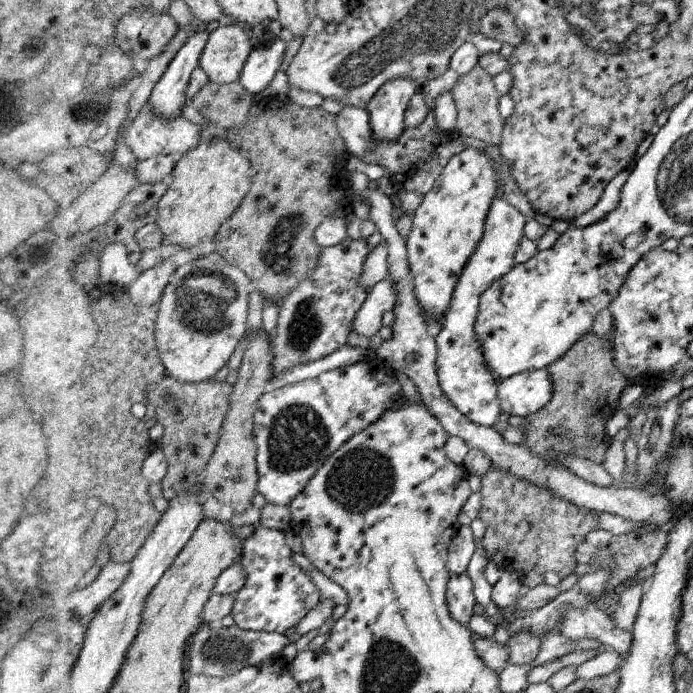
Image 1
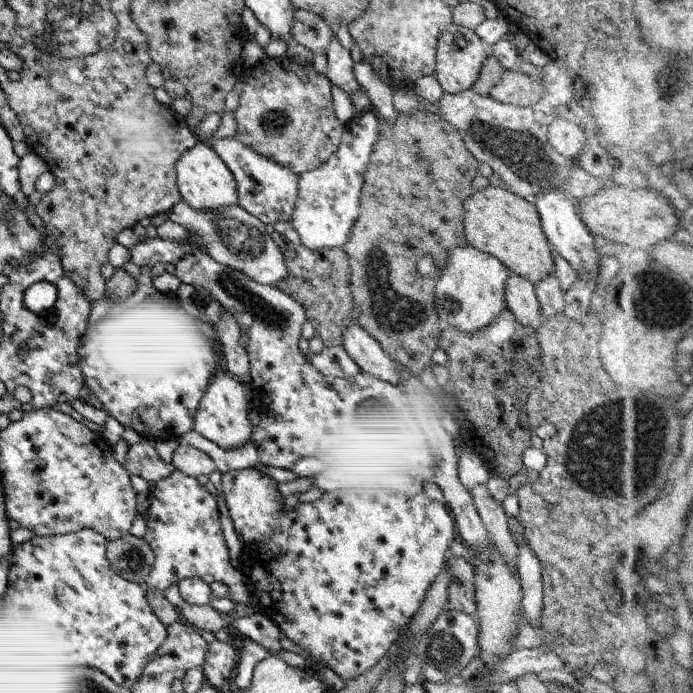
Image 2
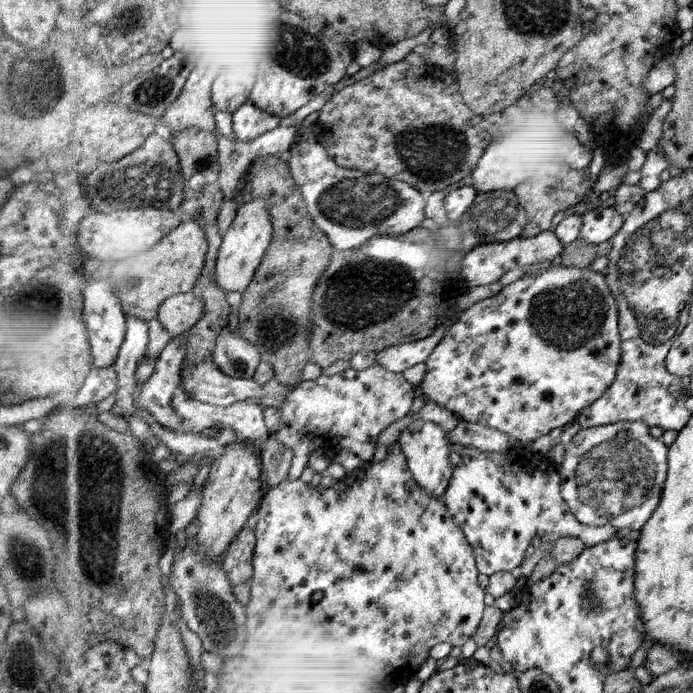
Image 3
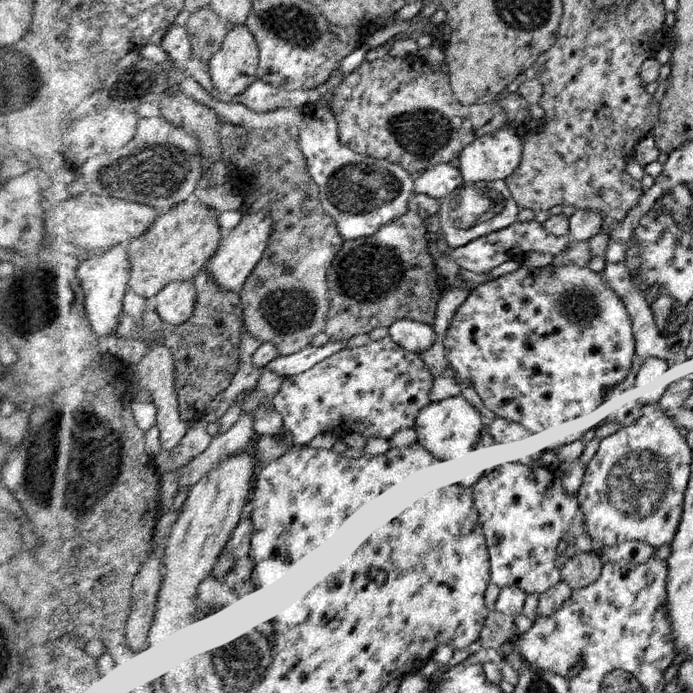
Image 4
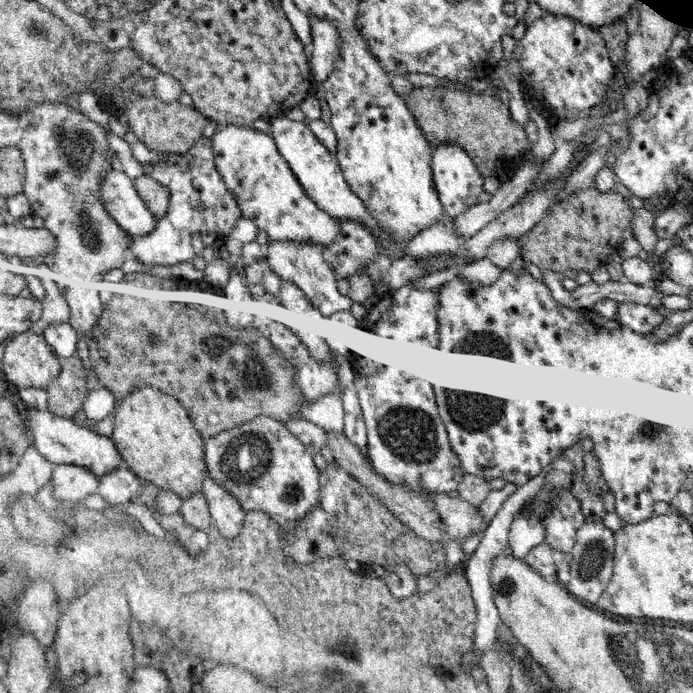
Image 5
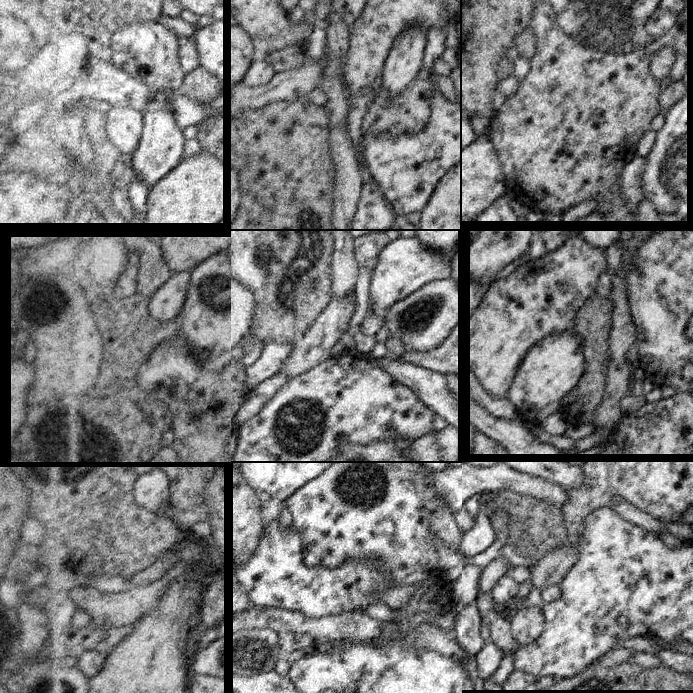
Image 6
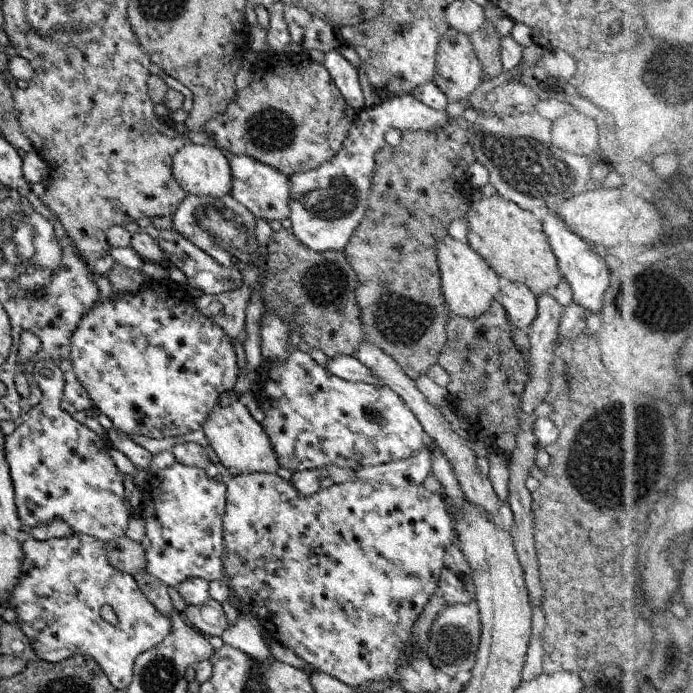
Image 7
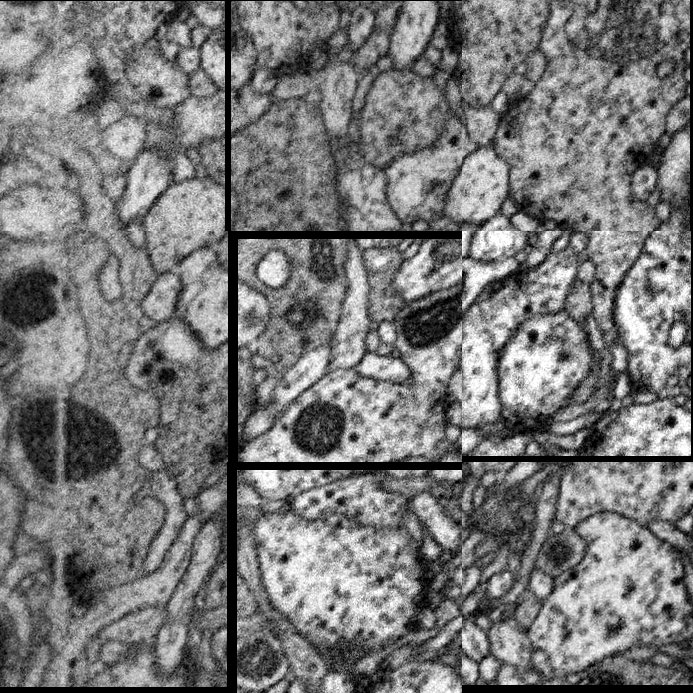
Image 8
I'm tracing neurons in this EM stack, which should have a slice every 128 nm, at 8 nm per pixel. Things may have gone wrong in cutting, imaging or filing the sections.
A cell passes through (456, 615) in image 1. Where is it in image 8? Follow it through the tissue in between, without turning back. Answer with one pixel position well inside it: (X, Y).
(473, 641)

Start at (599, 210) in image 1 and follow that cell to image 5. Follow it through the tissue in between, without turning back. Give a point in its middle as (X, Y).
(325, 52)

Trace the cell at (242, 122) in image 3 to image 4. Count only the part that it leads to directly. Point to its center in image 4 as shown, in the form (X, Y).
(263, 97)

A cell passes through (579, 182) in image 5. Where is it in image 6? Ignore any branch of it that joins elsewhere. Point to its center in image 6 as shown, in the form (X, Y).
(461, 487)

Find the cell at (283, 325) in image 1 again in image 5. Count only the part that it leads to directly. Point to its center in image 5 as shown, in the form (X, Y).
(315, 377)

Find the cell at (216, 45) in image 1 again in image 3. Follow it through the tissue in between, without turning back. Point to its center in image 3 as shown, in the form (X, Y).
(234, 89)

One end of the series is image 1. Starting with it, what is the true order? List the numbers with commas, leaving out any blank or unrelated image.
1, 5, 6, 8, 2, 7, 4, 3

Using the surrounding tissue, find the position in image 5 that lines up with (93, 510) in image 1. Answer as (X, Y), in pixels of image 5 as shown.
(408, 653)

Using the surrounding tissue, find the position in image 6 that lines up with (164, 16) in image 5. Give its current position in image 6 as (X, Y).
(569, 52)

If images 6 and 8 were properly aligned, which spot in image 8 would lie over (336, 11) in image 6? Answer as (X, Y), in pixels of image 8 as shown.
(338, 15)

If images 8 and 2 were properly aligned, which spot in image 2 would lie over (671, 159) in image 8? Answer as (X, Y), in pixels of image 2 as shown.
(18, 160)

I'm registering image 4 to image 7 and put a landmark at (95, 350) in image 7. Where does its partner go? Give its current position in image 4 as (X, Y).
(605, 346)

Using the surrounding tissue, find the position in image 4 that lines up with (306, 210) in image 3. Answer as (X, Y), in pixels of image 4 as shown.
(315, 198)

